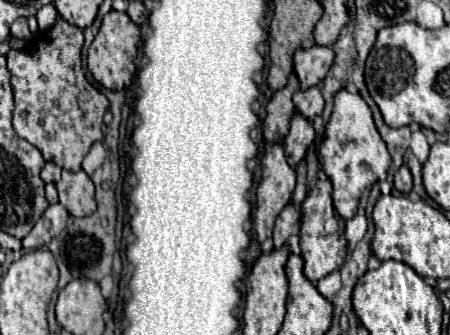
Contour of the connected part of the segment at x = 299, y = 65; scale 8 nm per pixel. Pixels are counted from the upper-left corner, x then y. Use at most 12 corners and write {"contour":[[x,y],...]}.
{"contour":[[312,46],[294,54],[294,74],[300,88],[324,82],[334,52]]}

